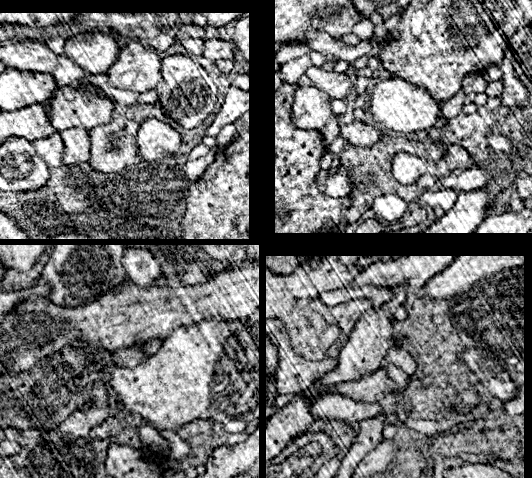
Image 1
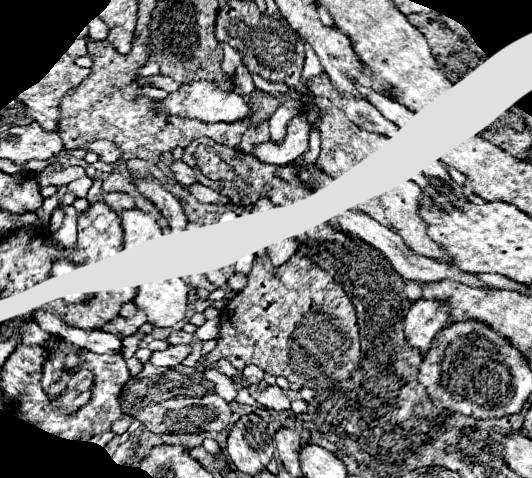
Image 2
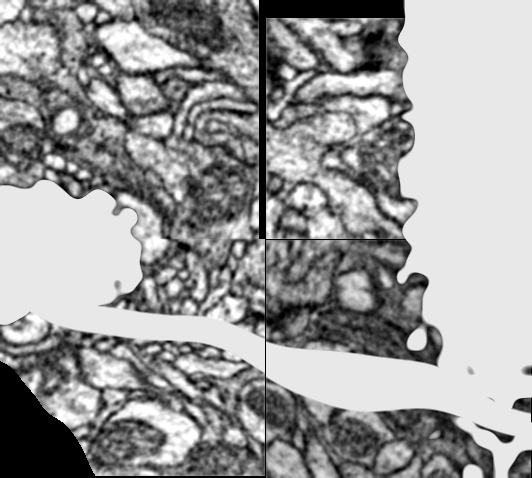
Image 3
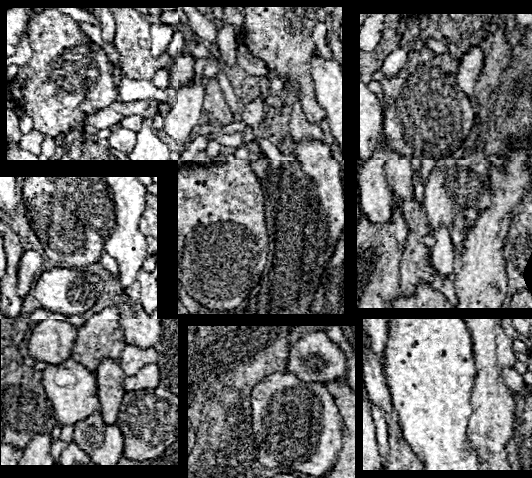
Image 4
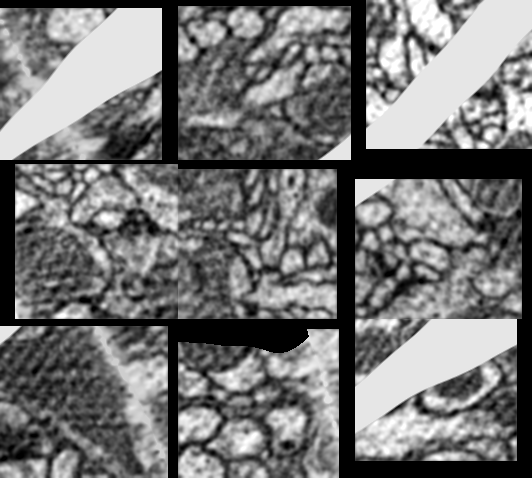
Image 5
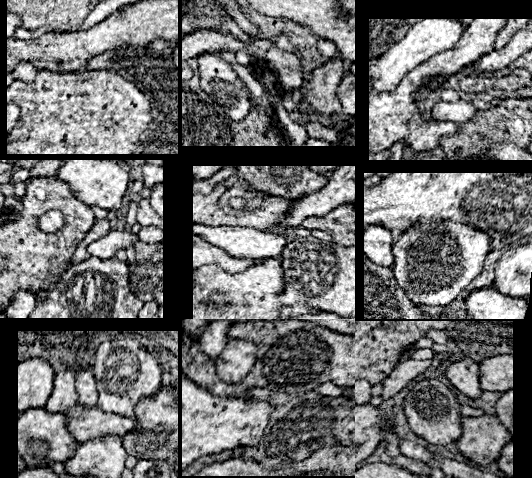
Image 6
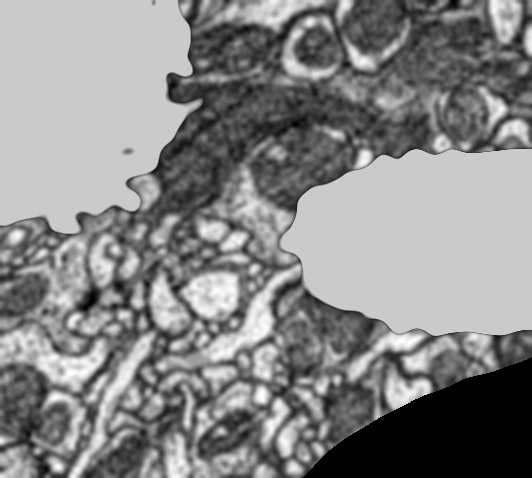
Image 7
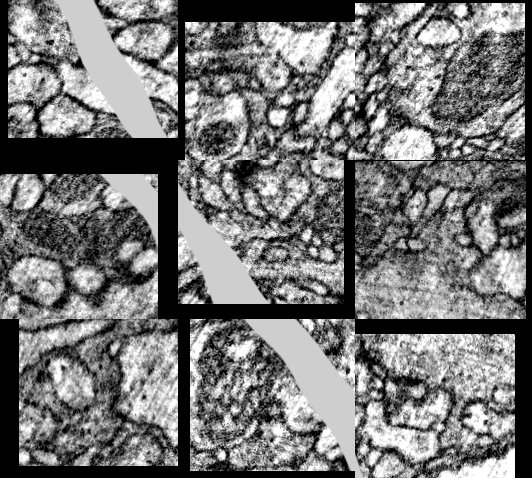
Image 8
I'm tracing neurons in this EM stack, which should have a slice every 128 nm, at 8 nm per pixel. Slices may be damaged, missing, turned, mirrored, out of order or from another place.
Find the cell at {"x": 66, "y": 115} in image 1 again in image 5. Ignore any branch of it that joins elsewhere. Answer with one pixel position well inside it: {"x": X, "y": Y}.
{"x": 195, "y": 467}

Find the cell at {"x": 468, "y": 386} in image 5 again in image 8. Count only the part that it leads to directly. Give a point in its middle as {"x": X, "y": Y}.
{"x": 87, "y": 280}

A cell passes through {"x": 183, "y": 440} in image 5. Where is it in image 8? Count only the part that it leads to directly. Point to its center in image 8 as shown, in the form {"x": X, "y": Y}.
{"x": 150, "y": 40}

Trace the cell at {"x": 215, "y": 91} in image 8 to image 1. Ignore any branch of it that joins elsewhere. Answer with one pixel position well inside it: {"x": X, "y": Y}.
{"x": 188, "y": 32}

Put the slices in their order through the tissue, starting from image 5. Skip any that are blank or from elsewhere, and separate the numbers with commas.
5, 7, 4, 2, 6, 1, 3, 8

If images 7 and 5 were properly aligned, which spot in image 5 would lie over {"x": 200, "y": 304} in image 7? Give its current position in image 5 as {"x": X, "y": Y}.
{"x": 100, "y": 14}

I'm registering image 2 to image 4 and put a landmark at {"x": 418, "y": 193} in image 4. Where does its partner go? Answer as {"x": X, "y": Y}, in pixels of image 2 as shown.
{"x": 349, "y": 109}

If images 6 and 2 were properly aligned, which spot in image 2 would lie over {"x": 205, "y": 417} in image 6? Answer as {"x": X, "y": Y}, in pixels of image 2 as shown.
{"x": 520, "y": 244}

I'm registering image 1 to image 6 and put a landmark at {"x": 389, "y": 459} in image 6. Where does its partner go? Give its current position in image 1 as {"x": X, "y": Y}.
{"x": 214, "y": 24}

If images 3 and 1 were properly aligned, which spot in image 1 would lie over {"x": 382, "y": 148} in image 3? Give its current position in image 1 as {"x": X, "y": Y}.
{"x": 271, "y": 359}

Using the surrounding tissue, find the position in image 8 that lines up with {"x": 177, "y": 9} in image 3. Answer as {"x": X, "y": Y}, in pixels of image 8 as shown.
{"x": 476, "y": 342}

